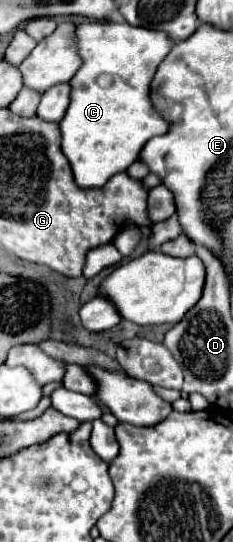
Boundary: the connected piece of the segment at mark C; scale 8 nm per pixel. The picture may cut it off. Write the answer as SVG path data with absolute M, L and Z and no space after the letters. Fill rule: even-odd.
M88 21L78 25L78 53L82 57L82 67L72 77L72 101L70 107L60 121L62 129L62 151L68 157L74 179L80 187L102 187L112 175L126 171L138 157L144 145L156 137L164 135L168 131L168 121L154 111L150 101L150 83L152 77L162 63L162 59L172 49L172 39L164 31L144 29L144 27L132 27L130 23L112 23L112 21ZM112 79L110 87L102 87Z

